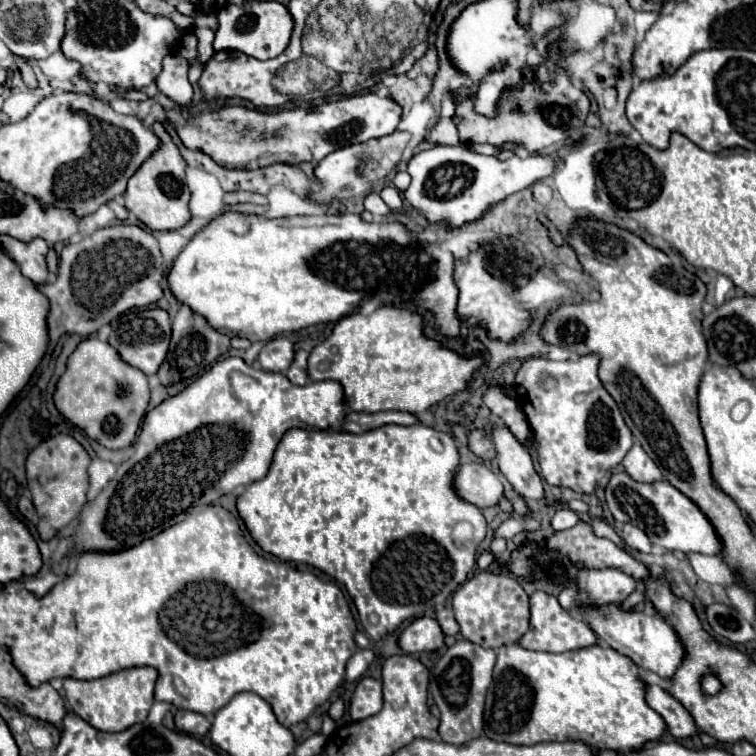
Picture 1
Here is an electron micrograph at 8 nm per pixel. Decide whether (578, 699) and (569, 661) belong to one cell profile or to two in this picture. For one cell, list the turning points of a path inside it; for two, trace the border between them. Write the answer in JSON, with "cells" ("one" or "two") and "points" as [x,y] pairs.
{"cells":"one","points":[[563,687]]}

